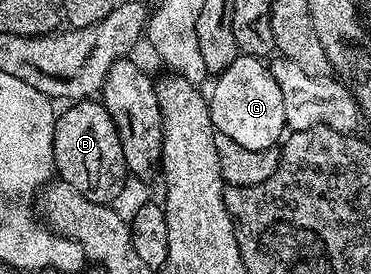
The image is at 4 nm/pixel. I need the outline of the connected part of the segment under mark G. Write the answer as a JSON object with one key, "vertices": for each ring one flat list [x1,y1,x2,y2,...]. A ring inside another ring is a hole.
{"vertices":[[240,53,229,69,218,72,216,79,215,88,209,91,209,102,218,134,233,137,245,149,269,149,284,138,287,118,281,85,277,85,270,66,262,58]]}

